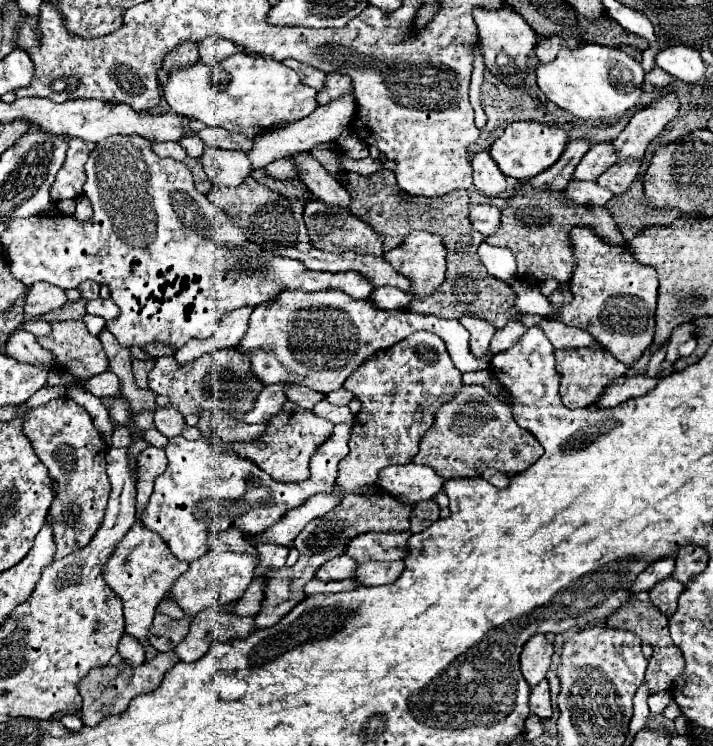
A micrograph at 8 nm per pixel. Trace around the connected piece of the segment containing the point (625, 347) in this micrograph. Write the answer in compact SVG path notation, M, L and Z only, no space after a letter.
M574 226L570 230L570 242L576 256L574 274L570 278L570 292L574 300L570 304L560 306L560 322L590 332L622 364L626 366L634 364L644 354L644 350L652 344L652 336L654 336L654 310L656 310L656 296L658 296L656 268L640 264L626 244L616 244L616 246L608 244L590 226Z

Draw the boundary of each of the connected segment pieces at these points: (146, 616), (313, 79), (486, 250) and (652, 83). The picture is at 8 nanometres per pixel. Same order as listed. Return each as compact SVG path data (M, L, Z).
M136 522L134 528L128 530L124 540L120 542L120 548L116 548L116 552L110 556L104 568L106 582L124 602L126 632L146 648L146 662L158 654L158 650L152 648L148 640L152 618L156 614L156 604L166 596L166 592L174 586L174 582L188 570L188 564L190 562L186 560L178 560L158 534L148 530L142 522Z
M292 58L284 60L284 64L288 68L292 68L306 86L312 86L316 92L320 92L324 88L324 84L326 84L326 74L324 72L320 72L320 70L308 66L308 64L300 64L298 60L292 60Z
M482 242L478 248L478 256L490 276L494 276L506 284L512 284L516 280L516 260L508 248L494 248L494 246Z
M654 68L654 70L648 72L646 76L648 76L648 80L644 82L644 90L646 90L646 92L648 92L648 90L660 90L660 88L664 88L664 86L668 86L668 84L674 82L674 78L672 78L668 72L664 72L662 68Z

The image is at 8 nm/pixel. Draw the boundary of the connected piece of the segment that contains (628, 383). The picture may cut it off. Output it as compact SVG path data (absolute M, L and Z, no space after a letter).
M622 376L616 378L612 384L606 386L604 394L598 398L598 402L594 404L594 408L614 408L630 398L638 398L644 396L648 390L652 390L656 386L656 378L648 378L648 376Z

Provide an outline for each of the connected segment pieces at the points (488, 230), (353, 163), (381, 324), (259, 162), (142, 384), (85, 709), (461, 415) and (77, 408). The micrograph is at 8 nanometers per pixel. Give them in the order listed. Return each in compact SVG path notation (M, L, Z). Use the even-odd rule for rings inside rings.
M470 204L470 222L484 238L488 238L500 228L500 210L490 204Z
M342 156L342 166L346 172L356 172L356 174L366 174L366 176L372 176L381 170L381 162L370 156L363 160L352 160L348 156Z
M284 290L272 300L270 304L260 304L254 308L248 324L248 332L244 340L238 344L240 354L248 354L250 360L250 372L264 384L276 384L276 382L290 382L290 384L302 384L312 390L318 390L322 394L328 394L332 390L338 390L344 380L370 356L374 356L380 350L386 350L394 346L396 342L404 340L416 330L426 330L436 336L440 336L446 342L446 348L454 366L460 372L472 372L472 370L484 370L488 364L484 360L476 360L468 350L468 330L456 322L456 320L442 320L436 316L420 316L410 310L396 310L396 312L380 312L378 308L372 308L368 300L354 300L348 294L340 290L322 290L322 292L302 292L302 290Z
M348 94L348 96L342 96L326 106L318 106L316 112L312 112L310 116L298 120L298 122L292 122L288 126L280 126L280 128L274 128L272 132L266 132L266 134L260 134L254 138L254 146L246 152L246 158L250 160L252 168L264 168L266 164L278 160L278 158L286 158L286 156L294 156L298 152L306 152L306 150L312 150L316 144L320 142L334 142L342 136L342 132L348 128L348 124L354 120L354 110L356 110L356 98L354 94Z
M134 360L132 362L132 372L134 372L138 388L148 388L146 380L148 380L148 372L150 372L152 364L154 364L154 360L144 360L144 362L142 360Z
M164 652L164 654L158 654L152 662L142 664L140 668L128 668L128 664L122 664L122 662L118 666L94 668L84 678L84 684L80 684L80 694L84 698L80 714L82 714L84 726L98 726L104 718L118 716L118 714L126 712L130 700L158 688L158 684L162 682L164 672L168 672L176 662L178 662L178 656L174 652Z
M464 386L454 400L444 404L436 414L436 424L422 436L420 452L412 458L414 464L430 466L440 478L478 478L486 468L496 468L506 474L520 474L530 468L542 454L540 442L520 428L508 406L496 396L478 386Z
M56 398L34 408L24 418L24 434L30 438L38 458L48 466L54 502L48 512L56 532L56 560L84 548L100 528L106 502L110 496L110 480L106 474L108 444L94 428L92 416L72 398Z

